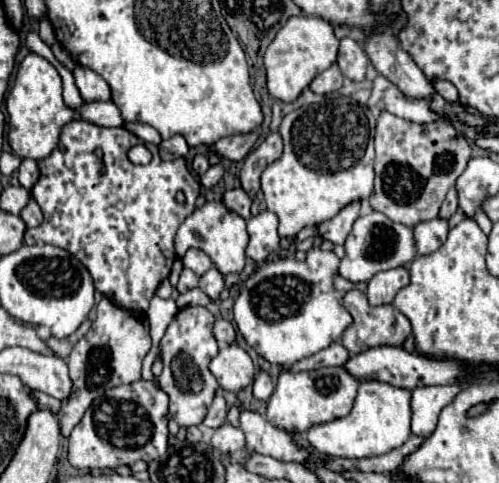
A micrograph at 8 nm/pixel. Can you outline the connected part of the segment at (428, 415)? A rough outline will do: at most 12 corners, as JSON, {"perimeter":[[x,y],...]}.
{"perimeter":[[463,383],[413,389],[411,433],[427,437]]}

